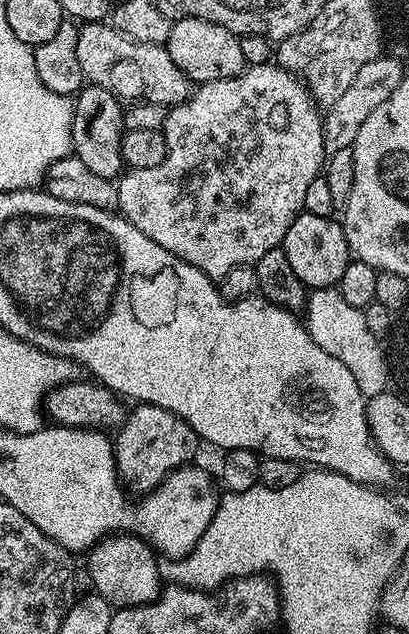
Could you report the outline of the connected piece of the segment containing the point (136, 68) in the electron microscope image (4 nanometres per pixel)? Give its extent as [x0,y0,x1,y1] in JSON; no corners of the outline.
[77,22,193,109]

